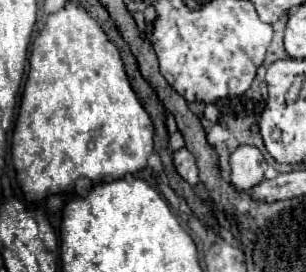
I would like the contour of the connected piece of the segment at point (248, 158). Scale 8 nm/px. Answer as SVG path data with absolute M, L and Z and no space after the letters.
M241 145L231 153L231 183L239 191L249 191L263 181L267 161L263 153L253 145Z

